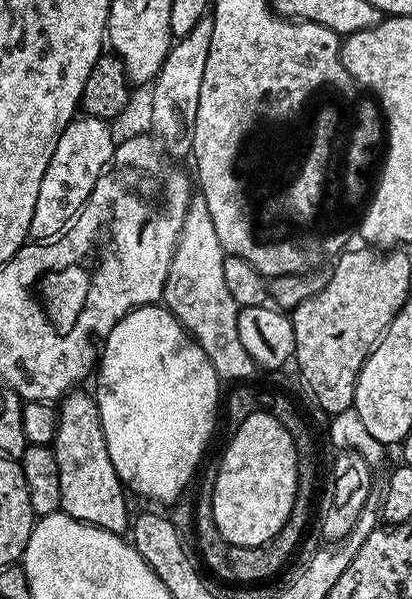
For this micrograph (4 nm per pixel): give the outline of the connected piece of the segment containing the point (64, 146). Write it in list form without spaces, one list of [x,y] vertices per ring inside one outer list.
[[[77,116],[58,136],[58,148],[54,148],[54,156],[50,156],[50,168],[46,168],[46,176],[42,176],[42,188],[38,188],[38,204],[34,204],[34,220],[30,220],[30,235],[36,240],[55,240],[76,220],[76,215],[86,204],[90,192],[94,192],[94,184],[98,184],[101,174],[108,169],[114,153],[112,130],[103,118]]]

